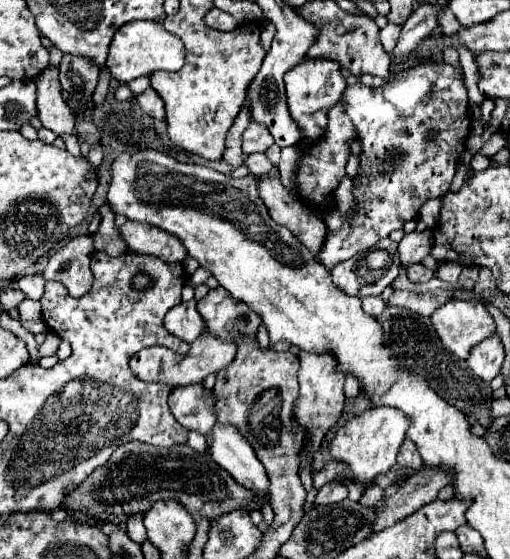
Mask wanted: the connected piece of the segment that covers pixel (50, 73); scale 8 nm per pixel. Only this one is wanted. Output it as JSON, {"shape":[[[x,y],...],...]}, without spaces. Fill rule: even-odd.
{"shape":[[[46,67],[38,77],[36,83],[36,107],[42,125],[56,135],[62,133],[76,133],[76,119],[70,107],[62,97],[62,87],[58,81],[58,67]]]}

